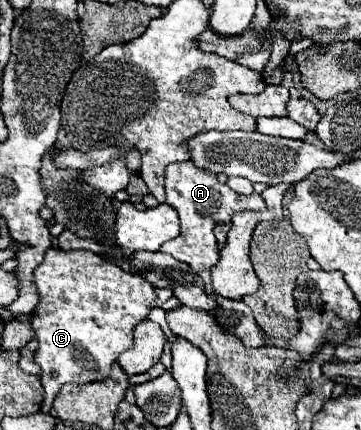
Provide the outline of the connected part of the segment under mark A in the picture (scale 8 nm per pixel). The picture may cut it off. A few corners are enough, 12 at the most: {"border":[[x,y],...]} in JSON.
{"border":[[192,161],[166,167],[166,203],[182,235],[160,251],[210,285],[212,229],[238,211],[264,209]]}

